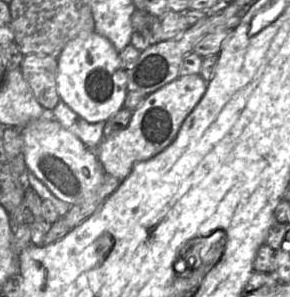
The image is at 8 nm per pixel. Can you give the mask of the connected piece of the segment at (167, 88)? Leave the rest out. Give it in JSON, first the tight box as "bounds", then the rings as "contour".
{"bounds":[94,74,207,181],"contour":[[[197,74],[180,76],[147,95],[133,111],[128,126],[103,138],[94,150],[104,173],[123,181],[136,163],[149,160],[162,152],[175,140],[183,122],[200,102],[206,89],[207,82]]]}

